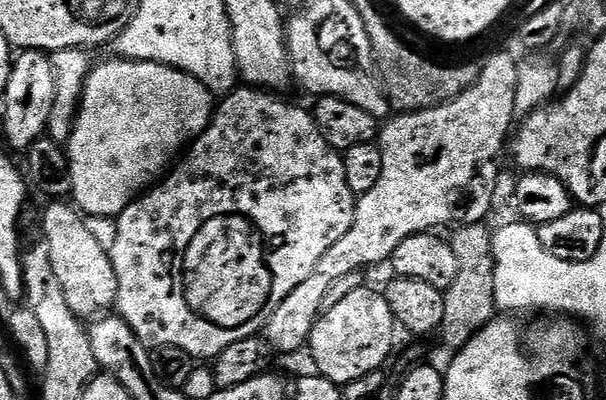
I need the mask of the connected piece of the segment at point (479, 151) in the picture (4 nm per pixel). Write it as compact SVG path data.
M501 52L498 56L491 57L485 65L480 65L477 80L454 100L418 112L394 115L380 129L379 147L383 154L383 174L379 183L359 197L351 230L347 230L347 234L343 234L343 238L339 238L339 242L335 242L335 246L331 246L331 250L327 250L323 258L319 258L319 266L315 266L311 278L291 290L291 294L287 294L283 302L279 302L275 314L271 314L271 318L265 323L263 336L269 341L274 353L297 352L300 348L302 351L308 345L311 330L322 313L323 294L329 289L331 282L352 272L368 270L372 264L392 261L395 246L399 246L403 238L411 238L420 232L445 230L441 228L448 224L457 226L462 222L481 224L484 221L484 216L493 208L493 195L497 192L497 155L504 144L506 147L517 116L517 65L516 59L512 60L507 53Z

